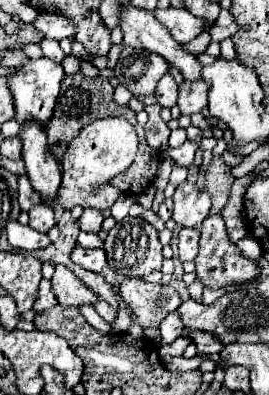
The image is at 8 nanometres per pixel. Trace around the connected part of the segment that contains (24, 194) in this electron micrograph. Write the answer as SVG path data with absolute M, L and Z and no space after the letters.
M26 173L18 177L18 202L22 211L28 212L32 206L30 201L33 189Z

